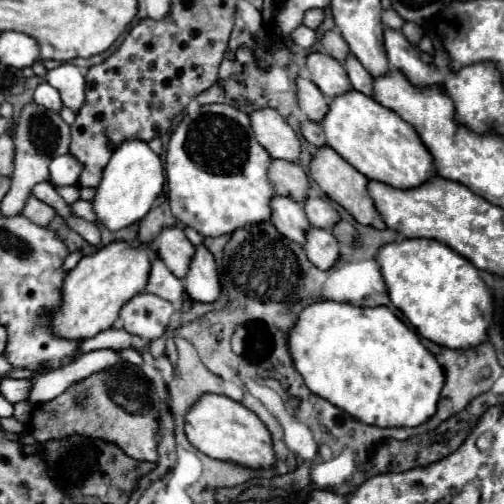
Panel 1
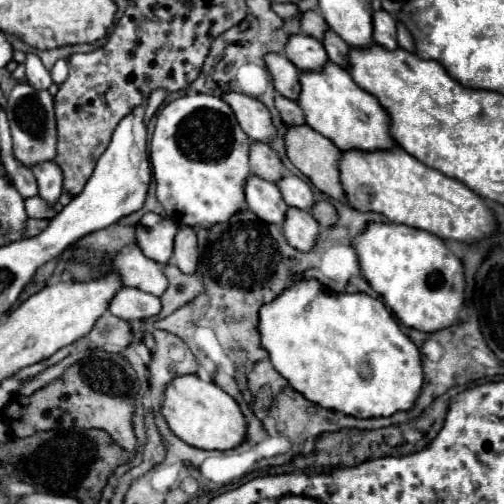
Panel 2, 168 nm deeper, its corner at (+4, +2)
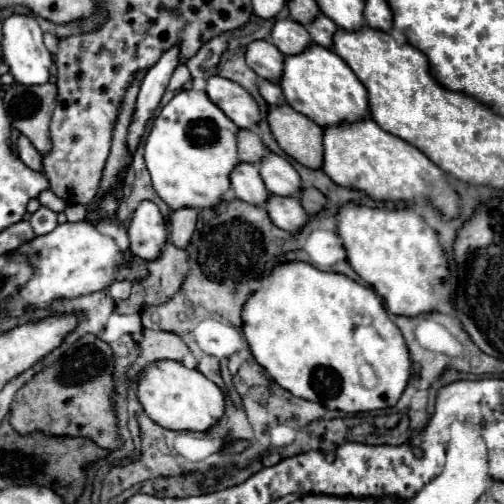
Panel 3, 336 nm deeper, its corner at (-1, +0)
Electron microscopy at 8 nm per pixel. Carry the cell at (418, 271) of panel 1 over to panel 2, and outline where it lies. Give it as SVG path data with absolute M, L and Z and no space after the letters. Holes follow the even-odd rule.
M369 223L367 229L357 235L353 247L359 255L363 277L383 297L383 303L395 313L395 317L403 325L423 333L435 333L459 323L459 311L465 303L465 269L455 253L439 237L407 225Z

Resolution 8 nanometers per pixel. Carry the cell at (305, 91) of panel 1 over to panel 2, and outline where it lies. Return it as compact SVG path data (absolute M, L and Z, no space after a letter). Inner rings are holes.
M279 53L265 55L265 63L267 63L267 69L269 69L271 77L273 77L275 89L283 97L287 97L291 101L297 101L299 93L301 93L297 67L289 59L285 59L285 55L279 55Z

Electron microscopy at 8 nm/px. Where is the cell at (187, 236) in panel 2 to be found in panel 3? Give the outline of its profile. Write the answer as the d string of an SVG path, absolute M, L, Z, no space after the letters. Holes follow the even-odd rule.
M182 207L182 209L176 209L172 213L172 217L170 217L170 239L176 247L184 249L190 243L190 237L192 237L194 227L196 227L196 217L198 217L198 211L192 207Z

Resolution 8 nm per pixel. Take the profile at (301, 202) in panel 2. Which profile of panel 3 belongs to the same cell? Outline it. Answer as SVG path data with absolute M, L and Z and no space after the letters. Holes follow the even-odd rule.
M276 153L264 155L258 161L258 171L270 193L278 193L282 197L296 197L302 189L302 181L296 169Z

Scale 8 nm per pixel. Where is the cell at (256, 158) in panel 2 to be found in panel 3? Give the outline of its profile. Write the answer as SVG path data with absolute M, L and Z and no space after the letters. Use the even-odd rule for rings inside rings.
M240 129L238 131L238 157L240 157L240 161L258 163L258 157L262 157L262 153L266 153L262 139L250 129Z

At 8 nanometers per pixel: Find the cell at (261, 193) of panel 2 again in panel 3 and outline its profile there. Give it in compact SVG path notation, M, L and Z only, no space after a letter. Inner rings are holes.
M240 161L230 173L230 185L238 199L250 201L252 205L262 205L262 201L268 197L268 191L262 185L262 177L258 177L258 167L252 163Z

